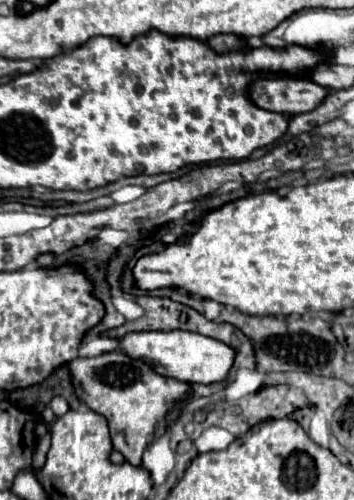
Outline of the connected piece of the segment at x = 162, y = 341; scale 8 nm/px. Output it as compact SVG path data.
M128 332L126 336L118 338L118 348L130 358L144 360L154 372L162 376L190 384L222 382L232 368L232 348L224 348L224 344L218 340L208 340L208 336L200 336L196 332Z

